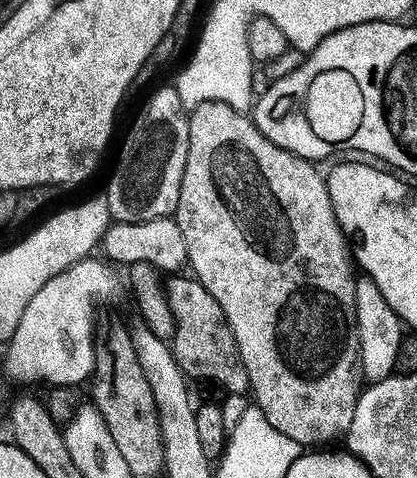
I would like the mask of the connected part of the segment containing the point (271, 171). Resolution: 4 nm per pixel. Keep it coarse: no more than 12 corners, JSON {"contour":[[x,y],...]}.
{"contour":[[188,113],[175,219],[256,407],[344,437],[361,343],[326,177]]}

